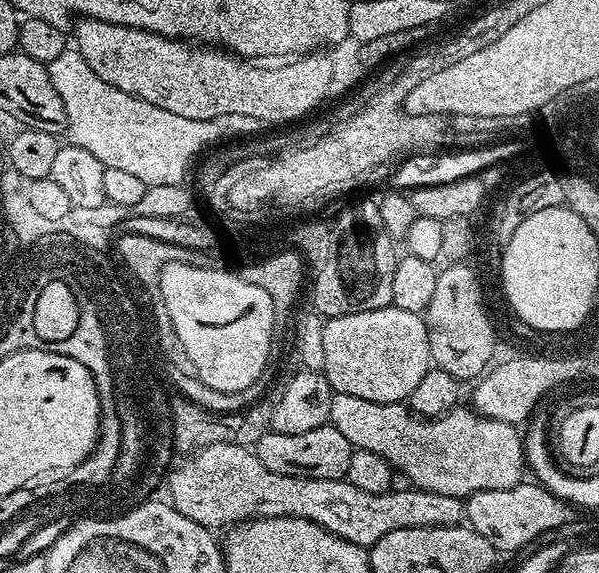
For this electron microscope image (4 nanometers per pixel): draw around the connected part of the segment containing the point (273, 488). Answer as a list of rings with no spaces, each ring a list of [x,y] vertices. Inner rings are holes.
[[[213,443],[200,449],[191,460],[170,471],[169,497],[170,503],[181,514],[192,521],[199,522],[210,530],[218,530],[259,517],[302,516],[304,520],[323,526],[331,534],[343,538],[347,542],[355,542],[363,549],[368,549],[383,534],[391,534],[391,530],[407,530],[408,528],[430,528],[431,526],[458,526],[465,520],[465,500],[451,494],[435,494],[422,488],[405,486],[402,492],[390,490],[383,494],[367,494],[367,490],[359,490],[359,486],[351,486],[344,480],[320,480],[319,478],[295,478],[294,475],[272,473],[264,466],[257,454],[246,445],[231,443]]]

